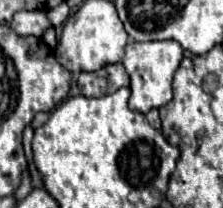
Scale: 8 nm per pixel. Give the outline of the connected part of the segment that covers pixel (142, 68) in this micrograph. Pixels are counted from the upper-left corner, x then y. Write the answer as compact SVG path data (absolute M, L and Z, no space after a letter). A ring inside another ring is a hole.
M129 41L125 47L125 57L123 57L123 65L131 77L129 109L147 113L153 107L167 105L173 97L171 81L181 59L183 59L183 49L177 41L147 41L147 43Z

